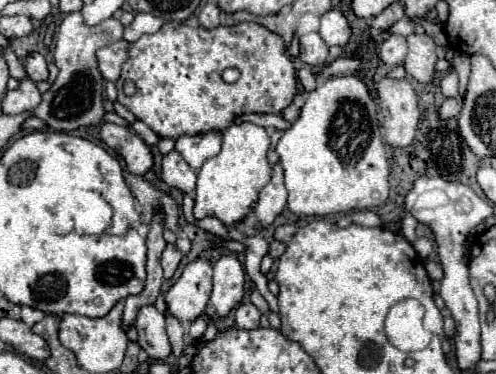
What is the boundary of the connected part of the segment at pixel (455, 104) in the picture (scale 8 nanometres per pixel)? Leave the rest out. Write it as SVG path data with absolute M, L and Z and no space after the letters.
M454 98L444 100L444 104L442 104L440 110L438 110L440 120L452 120L452 118L456 118L458 114L460 114L460 102L454 100Z

